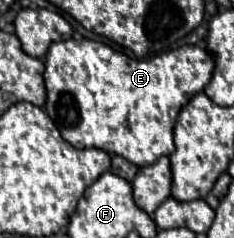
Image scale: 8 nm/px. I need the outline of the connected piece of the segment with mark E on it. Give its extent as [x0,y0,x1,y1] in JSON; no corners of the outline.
[43,38,215,168]

